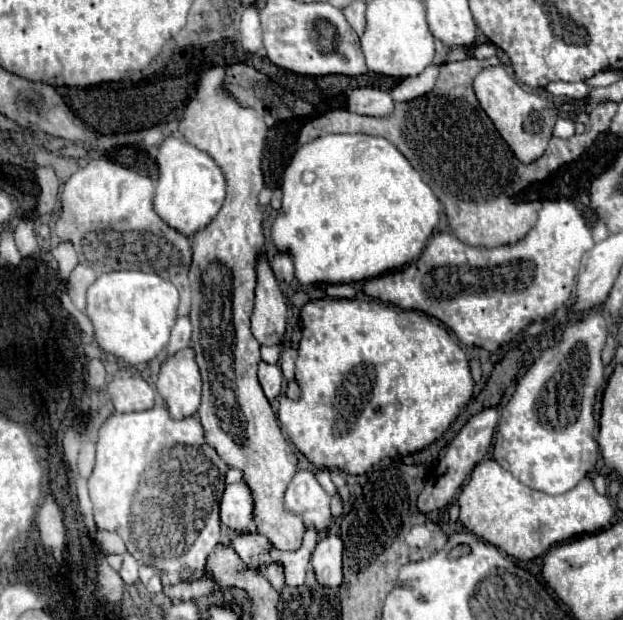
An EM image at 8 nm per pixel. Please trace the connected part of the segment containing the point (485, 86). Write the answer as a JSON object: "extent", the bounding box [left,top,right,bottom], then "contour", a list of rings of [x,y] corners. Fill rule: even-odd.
{"extent":[473,65,559,163],"contour":[[[503,65],[481,69],[479,75],[473,79],[473,89],[483,111],[489,115],[489,119],[521,163],[531,163],[543,155],[559,111],[553,99],[523,89],[519,83],[515,83],[513,73],[509,73]]]}

